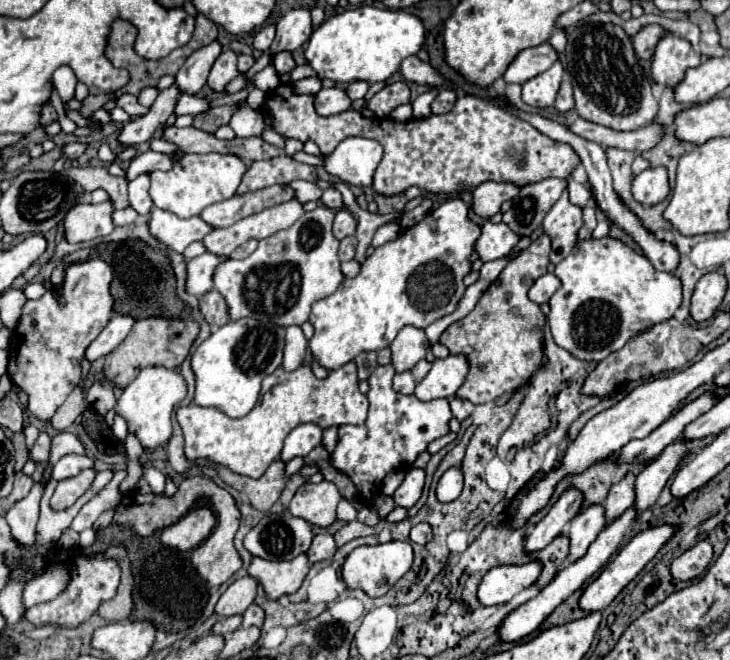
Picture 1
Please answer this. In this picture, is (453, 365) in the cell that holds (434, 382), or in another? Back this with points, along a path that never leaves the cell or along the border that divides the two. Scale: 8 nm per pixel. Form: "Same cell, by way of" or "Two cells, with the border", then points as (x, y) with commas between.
Same cell, by way of (445, 378)

